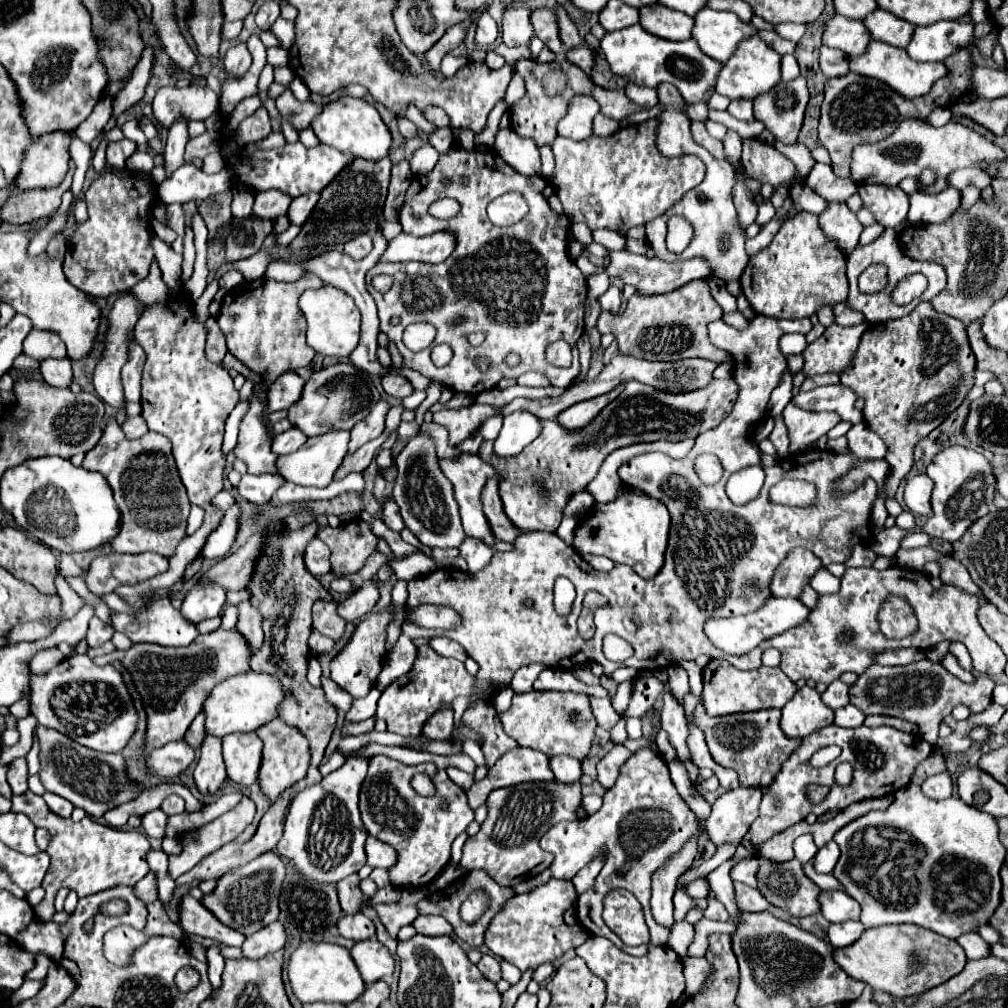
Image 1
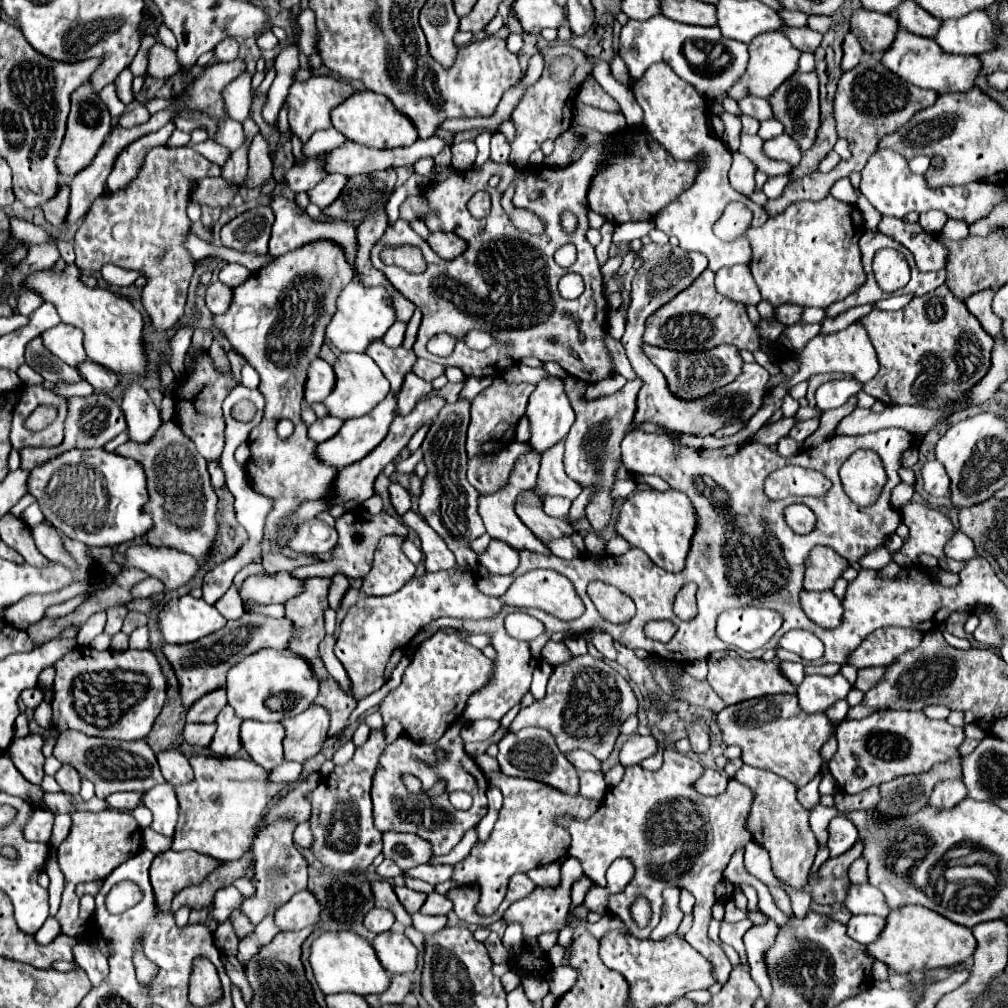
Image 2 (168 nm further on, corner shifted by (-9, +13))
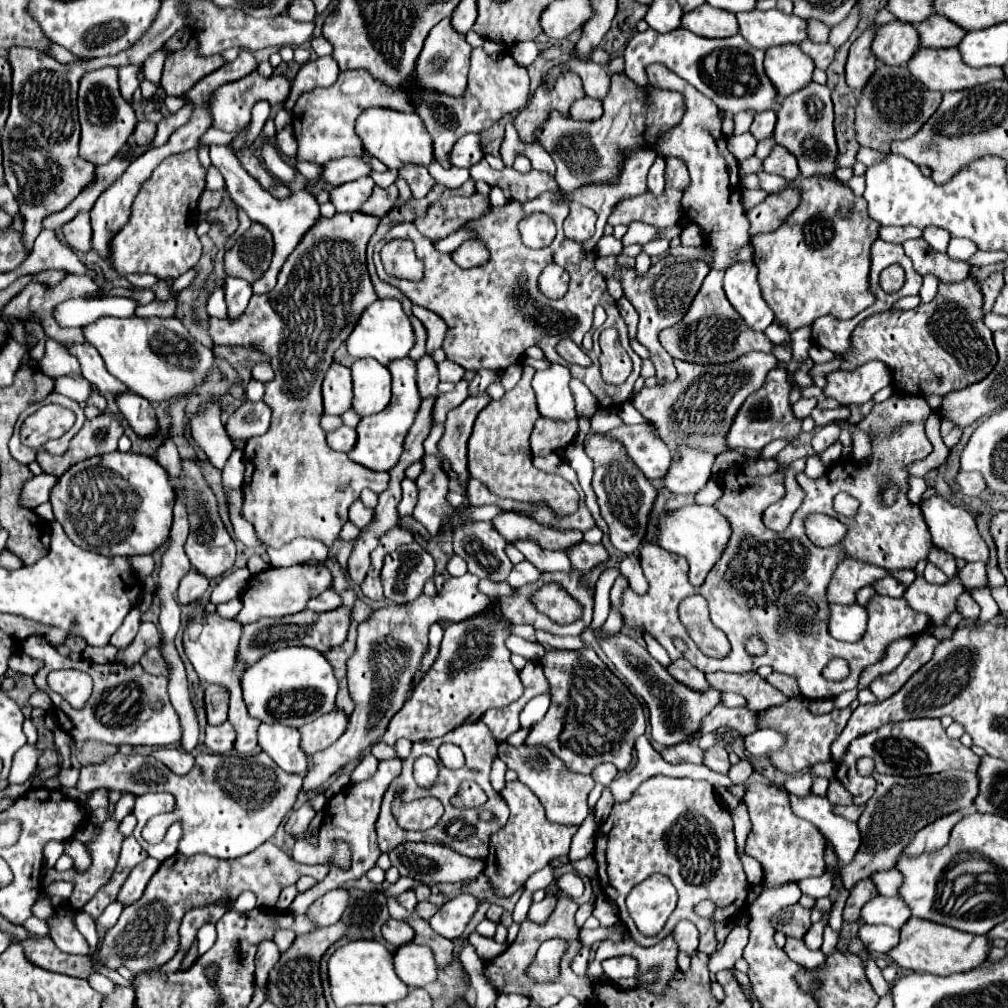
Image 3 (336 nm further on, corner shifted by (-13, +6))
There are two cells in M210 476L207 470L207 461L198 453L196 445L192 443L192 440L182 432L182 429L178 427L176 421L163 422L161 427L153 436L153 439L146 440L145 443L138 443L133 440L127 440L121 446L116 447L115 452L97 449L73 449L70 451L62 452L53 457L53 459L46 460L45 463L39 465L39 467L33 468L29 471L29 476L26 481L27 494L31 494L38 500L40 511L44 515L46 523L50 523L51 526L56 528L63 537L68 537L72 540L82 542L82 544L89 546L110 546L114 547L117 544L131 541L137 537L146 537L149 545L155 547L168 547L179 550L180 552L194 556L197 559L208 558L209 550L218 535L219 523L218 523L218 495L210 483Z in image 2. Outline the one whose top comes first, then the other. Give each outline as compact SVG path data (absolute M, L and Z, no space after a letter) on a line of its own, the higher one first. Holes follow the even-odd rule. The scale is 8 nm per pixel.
M176 421L163 422L153 436L145 443L127 440L116 447L115 453L131 460L138 461L145 473L148 501L143 512L151 517L152 526L146 532L149 545L155 547L168 547L194 556L197 559L208 558L209 550L218 535L218 495L210 483L211 479L207 470L207 461L198 453L196 445L182 432Z
M76 448L62 452L29 471L26 485L27 494L38 500L46 523L50 523L63 537L82 542L86 547L114 547L145 536L152 526L151 517L143 512L148 495L142 465L112 451Z

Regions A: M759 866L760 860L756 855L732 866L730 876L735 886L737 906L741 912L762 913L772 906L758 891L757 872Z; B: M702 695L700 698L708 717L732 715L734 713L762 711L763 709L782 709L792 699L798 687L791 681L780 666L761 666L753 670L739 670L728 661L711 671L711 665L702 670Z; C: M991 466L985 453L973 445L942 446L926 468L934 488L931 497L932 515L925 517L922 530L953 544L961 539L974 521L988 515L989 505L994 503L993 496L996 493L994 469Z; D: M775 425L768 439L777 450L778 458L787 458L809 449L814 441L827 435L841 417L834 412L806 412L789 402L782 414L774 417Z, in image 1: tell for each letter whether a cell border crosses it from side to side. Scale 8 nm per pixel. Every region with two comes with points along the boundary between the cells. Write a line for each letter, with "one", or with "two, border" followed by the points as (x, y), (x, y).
A: two, border (734, 882), (740, 881), (757, 888)
B: one
C: one
D: two, border (782, 414), (781, 416), (787, 430), (788, 452), (790, 454)

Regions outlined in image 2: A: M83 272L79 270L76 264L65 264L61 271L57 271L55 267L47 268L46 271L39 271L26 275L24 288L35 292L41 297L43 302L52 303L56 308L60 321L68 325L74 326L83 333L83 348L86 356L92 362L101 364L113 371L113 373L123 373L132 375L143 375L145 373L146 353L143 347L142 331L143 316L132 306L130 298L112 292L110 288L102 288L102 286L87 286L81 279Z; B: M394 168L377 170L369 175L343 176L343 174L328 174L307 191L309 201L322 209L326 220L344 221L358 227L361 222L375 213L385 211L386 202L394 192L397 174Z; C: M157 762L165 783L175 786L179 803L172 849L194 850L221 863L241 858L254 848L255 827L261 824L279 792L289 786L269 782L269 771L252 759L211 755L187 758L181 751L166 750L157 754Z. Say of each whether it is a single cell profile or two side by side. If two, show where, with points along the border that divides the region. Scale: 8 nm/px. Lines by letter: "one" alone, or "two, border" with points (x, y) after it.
A: one
B: two, border (347, 177), (338, 197), (322, 209)
C: two, border (189, 758), (193, 779), (175, 787)

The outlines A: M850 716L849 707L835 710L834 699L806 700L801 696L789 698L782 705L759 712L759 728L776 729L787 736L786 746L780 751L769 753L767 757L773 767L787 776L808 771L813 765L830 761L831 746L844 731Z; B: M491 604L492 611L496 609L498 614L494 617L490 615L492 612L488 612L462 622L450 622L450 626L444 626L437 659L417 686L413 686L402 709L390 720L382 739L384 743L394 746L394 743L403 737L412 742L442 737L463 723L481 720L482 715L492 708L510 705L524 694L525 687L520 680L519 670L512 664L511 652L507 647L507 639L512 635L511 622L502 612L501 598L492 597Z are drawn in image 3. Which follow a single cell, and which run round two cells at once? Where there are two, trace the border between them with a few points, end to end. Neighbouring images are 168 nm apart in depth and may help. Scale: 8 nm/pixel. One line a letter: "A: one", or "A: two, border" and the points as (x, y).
A: two, border (809, 700), (807, 706), (815, 714), (825, 714), (834, 710)
B: one

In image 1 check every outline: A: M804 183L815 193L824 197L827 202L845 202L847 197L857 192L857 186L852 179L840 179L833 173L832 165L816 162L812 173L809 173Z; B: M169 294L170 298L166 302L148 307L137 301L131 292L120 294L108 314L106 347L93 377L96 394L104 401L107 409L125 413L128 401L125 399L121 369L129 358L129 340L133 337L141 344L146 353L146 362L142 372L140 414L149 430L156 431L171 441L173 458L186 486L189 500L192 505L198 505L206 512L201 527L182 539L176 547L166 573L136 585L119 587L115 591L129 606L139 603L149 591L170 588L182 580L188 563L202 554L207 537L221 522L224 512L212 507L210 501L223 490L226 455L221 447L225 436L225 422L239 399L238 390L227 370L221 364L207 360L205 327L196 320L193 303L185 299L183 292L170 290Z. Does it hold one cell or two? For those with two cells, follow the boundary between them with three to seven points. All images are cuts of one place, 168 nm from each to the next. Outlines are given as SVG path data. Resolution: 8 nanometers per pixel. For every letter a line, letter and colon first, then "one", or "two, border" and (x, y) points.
A: one
B: two, border (146, 307), (134, 323), (133, 336)

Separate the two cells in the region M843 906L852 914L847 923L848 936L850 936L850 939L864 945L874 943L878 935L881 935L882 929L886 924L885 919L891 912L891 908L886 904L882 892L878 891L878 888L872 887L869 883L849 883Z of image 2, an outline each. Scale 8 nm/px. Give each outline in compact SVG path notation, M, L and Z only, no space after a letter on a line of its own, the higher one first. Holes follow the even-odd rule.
M849 883L843 906L852 915L873 914L886 919L891 912L891 908L886 904L882 892L869 883Z
M873 914L852 915L847 923L847 933L850 939L860 944L870 944L881 935L886 924L885 918Z

